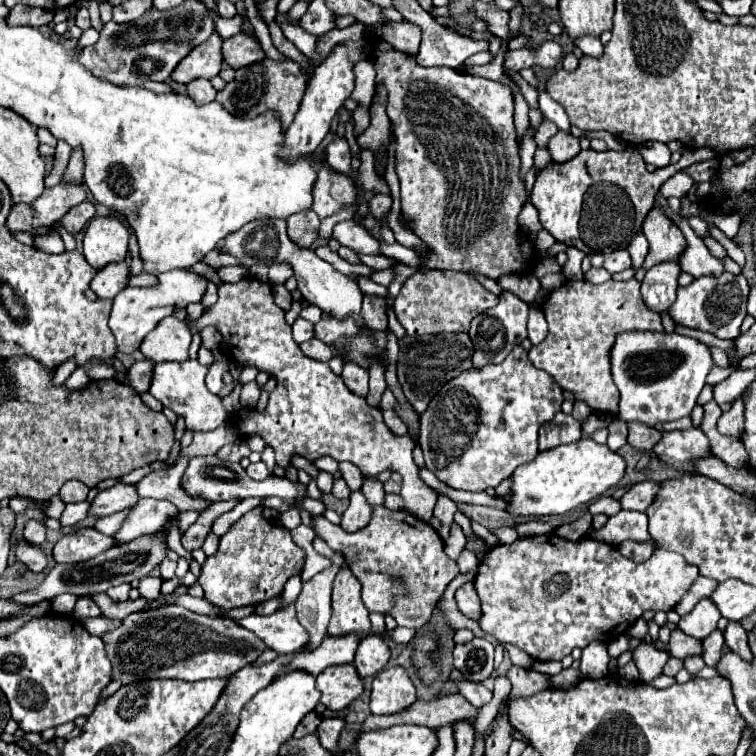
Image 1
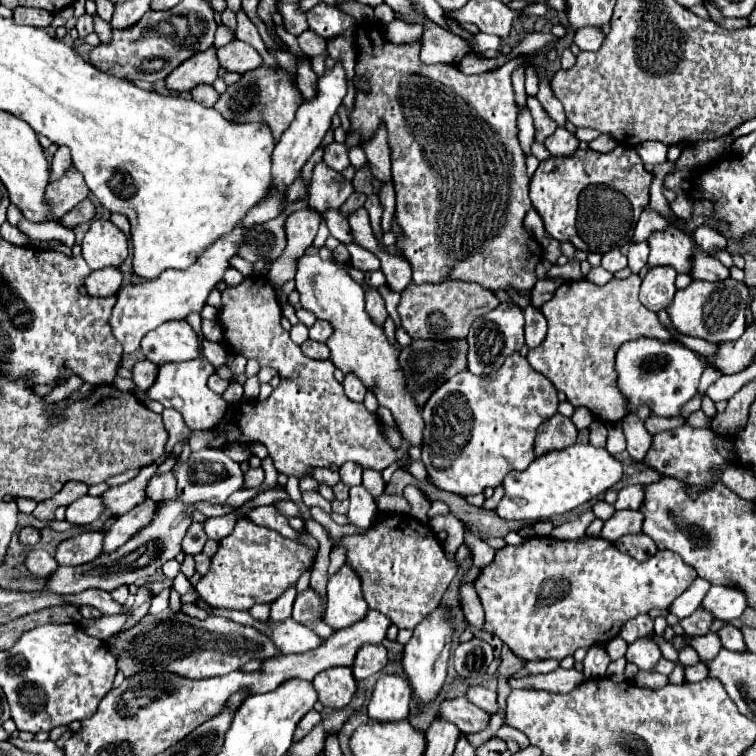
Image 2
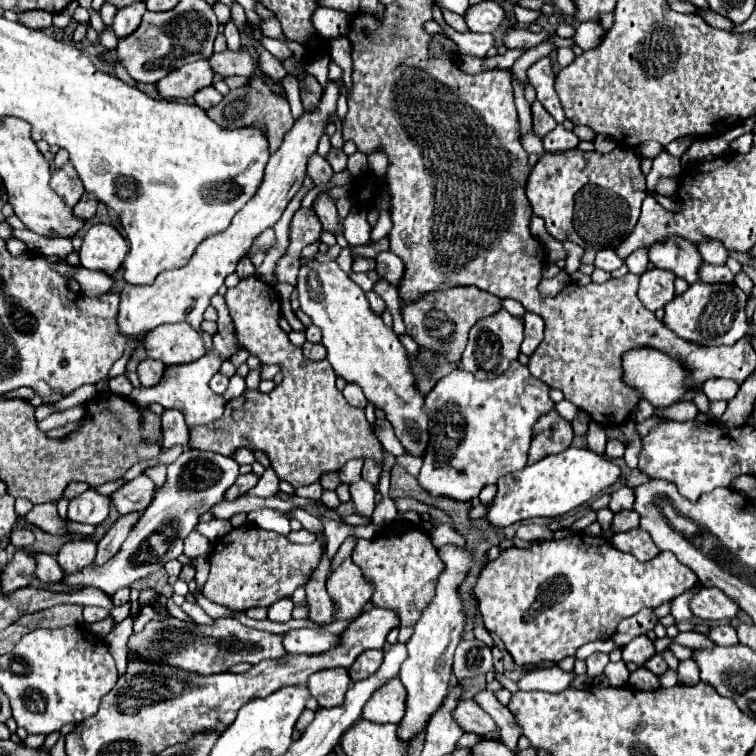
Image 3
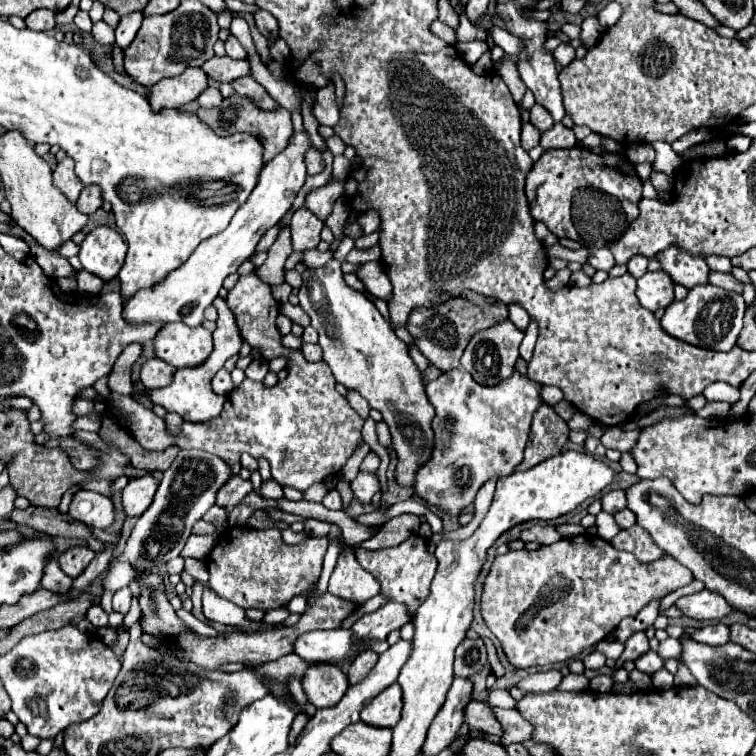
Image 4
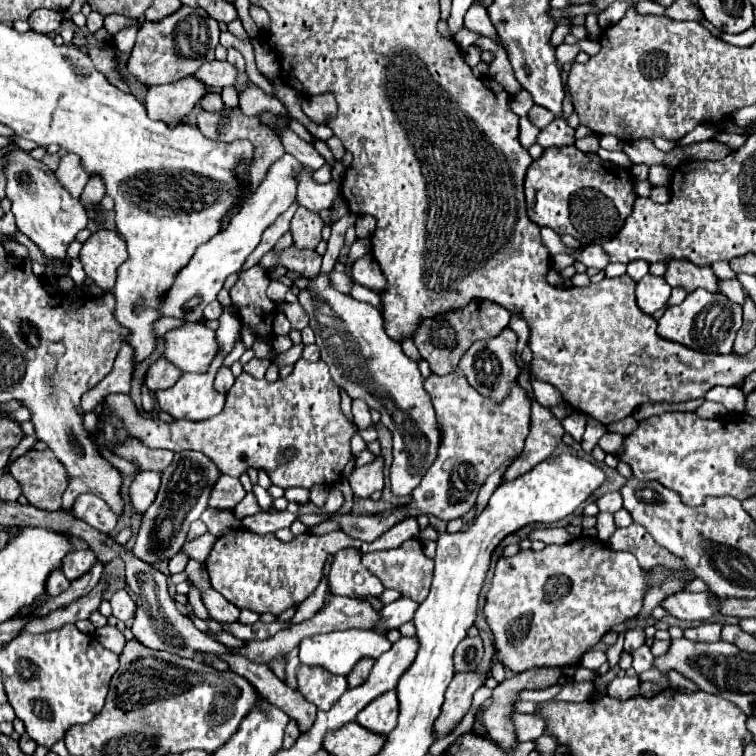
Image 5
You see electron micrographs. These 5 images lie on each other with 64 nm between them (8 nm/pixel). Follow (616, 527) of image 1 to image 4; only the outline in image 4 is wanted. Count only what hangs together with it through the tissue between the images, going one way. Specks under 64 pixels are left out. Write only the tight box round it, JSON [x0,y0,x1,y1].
[614,508,636,528]

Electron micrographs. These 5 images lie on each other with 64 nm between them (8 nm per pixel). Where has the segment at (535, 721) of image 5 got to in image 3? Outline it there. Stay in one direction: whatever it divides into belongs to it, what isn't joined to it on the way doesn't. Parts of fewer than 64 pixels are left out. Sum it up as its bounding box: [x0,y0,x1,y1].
[474,690,524,750]

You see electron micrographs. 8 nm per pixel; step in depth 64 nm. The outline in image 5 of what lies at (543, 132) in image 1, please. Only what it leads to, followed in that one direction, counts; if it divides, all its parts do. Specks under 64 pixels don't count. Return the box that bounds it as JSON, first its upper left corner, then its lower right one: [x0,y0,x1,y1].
[528,106,554,128]

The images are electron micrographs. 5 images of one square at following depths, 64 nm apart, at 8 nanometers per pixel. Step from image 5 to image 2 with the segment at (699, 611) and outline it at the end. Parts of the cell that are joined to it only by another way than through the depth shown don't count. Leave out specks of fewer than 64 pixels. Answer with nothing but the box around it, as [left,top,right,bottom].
[700,586,748,622]

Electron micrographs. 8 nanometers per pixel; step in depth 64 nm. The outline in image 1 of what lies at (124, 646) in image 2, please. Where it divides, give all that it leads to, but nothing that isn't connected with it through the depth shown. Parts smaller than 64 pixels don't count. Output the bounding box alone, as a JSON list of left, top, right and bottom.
[102,604,266,684]

